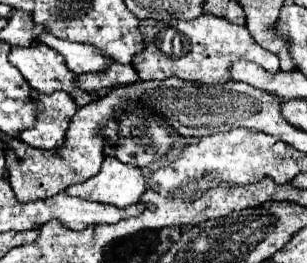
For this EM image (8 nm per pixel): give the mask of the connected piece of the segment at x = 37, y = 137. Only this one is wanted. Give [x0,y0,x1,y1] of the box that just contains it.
[18,88,76,150]

